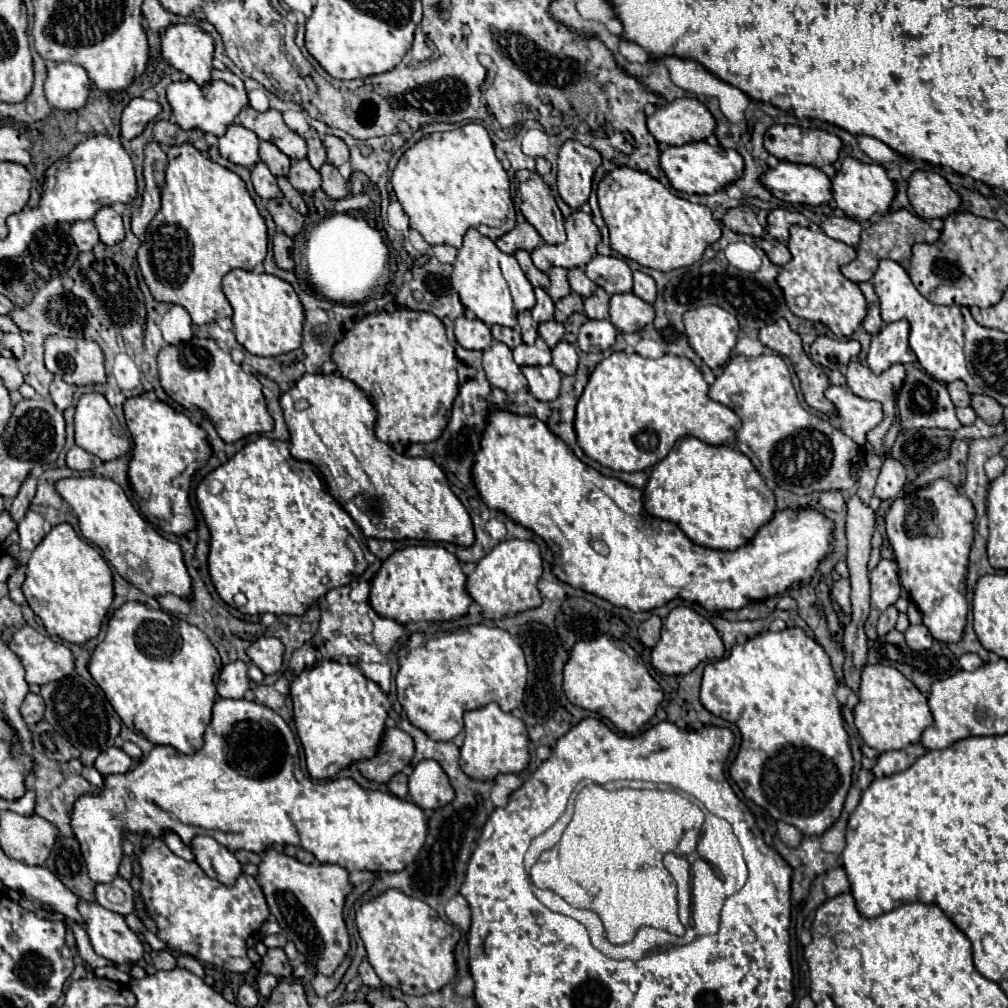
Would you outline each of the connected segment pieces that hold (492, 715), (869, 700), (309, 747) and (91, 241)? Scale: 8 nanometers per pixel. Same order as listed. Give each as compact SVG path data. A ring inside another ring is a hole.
M487 704L477 710L465 712L465 740L461 746L461 770L473 780L495 780L499 774L519 774L529 764L529 740L525 724L513 714L503 712L497 704Z
M867 664L861 674L859 704L853 710L855 726L867 746L889 752L903 750L909 744L917 744L923 730L933 726L933 714L927 704L927 696L907 680L897 668L887 664Z
M325 660L301 672L291 682L295 726L301 738L307 770L313 778L327 780L353 762L373 758L383 742L391 702L379 684L369 680L357 664Z
M79 220L71 226L71 236L79 250L93 250L93 246L99 242L99 232L93 224L93 220Z

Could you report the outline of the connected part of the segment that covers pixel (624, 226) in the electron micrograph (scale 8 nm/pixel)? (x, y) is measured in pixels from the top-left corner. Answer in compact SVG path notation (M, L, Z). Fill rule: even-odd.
M615 168L597 188L599 208L611 234L611 248L641 266L675 270L701 260L705 248L721 238L711 210L669 192L659 180L635 168Z

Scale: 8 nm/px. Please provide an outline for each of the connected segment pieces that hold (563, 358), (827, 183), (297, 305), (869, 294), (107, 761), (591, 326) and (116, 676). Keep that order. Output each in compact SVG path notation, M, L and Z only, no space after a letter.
M561 340L555 348L553 348L553 366L561 372L561 374L573 374L577 368L577 348L565 340Z
M779 162L779 166L767 170L761 180L767 190L783 202L821 206L833 200L831 178L815 166Z
M231 270L225 278L223 278L223 292L227 296L227 300L231 302L233 308L233 332L237 336L237 342L249 350L255 356L279 356L291 350L297 350L301 346L301 328L303 328L303 320L305 320L305 310L303 304L297 296L297 292L293 290L293 286L289 282L285 282L283 278L277 278L273 274L257 274L251 270Z
M861 282L859 284L861 292L865 294L867 298L867 316L863 318L863 328L869 332L869 334L877 334L883 326L883 320L881 320L881 314L879 314L879 300L877 300L877 294L871 286L871 282Z
M115 746L107 748L105 752L101 752L101 756L95 760L95 768L103 776L127 772L131 766L133 766L133 760L121 748L115 748Z
M587 320L579 330L579 348L583 352L601 352L615 344L617 328L611 320Z
M125 602L109 620L107 634L91 656L89 672L129 730L145 736L151 744L173 746L177 752L195 754L203 744L203 732L211 722L211 708L217 700L215 676L219 668L211 652L213 644L199 628L141 602Z

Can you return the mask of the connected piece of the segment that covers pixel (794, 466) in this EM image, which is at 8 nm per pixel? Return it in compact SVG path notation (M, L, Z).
M761 354L757 358L733 356L727 362L723 374L717 376L715 382L709 386L709 398L725 404L741 418L741 428L737 430L737 440L735 440L737 448L745 456L749 456L749 460L765 480L771 480L779 488L795 494L811 494L811 492L823 492L823 490L849 490L855 486L859 460L861 460L859 446L841 430L831 426L829 420L823 420L807 412L799 404L797 392L791 384L789 368L779 354Z

